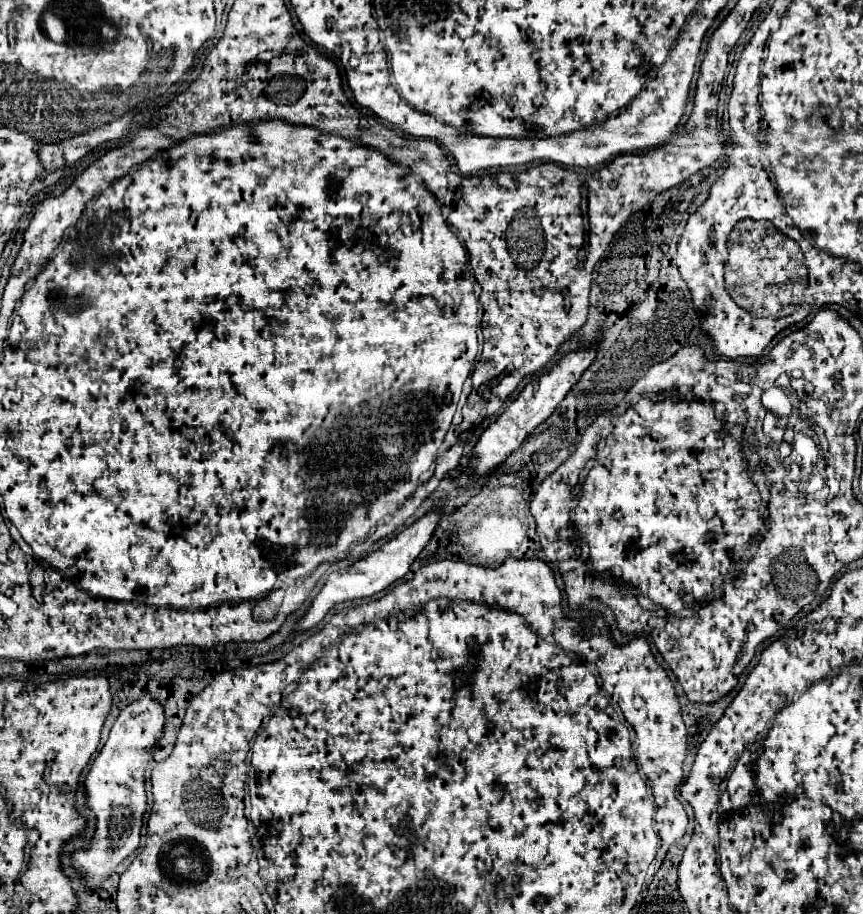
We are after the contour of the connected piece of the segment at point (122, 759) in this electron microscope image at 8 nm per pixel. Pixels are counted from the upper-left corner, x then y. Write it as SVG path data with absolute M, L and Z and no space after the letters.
M150 693L138 697L118 715L110 737L92 769L86 777L86 797L88 807L98 819L98 831L92 839L92 847L76 851L72 855L74 869L86 877L88 885L98 885L112 875L114 867L122 863L140 845L142 815L146 811L146 791L144 791L144 769L152 759L152 749L162 737L166 723L164 707Z

